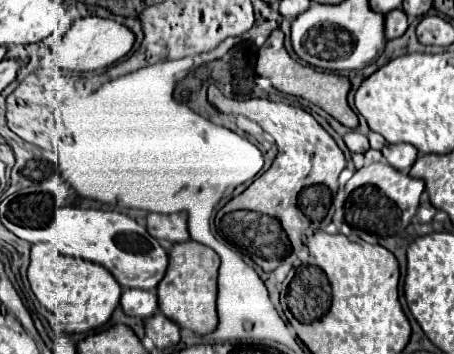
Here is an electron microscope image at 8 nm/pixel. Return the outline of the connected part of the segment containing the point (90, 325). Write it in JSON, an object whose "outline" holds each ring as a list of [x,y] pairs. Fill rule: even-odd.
{"outline":[[[45,244],[31,246],[31,262],[27,268],[27,278],[35,298],[55,316],[53,328],[61,334],[89,332],[103,326],[113,310],[119,306],[121,286],[117,280],[99,264],[85,262],[81,258],[63,256],[59,252],[45,252]]]}

